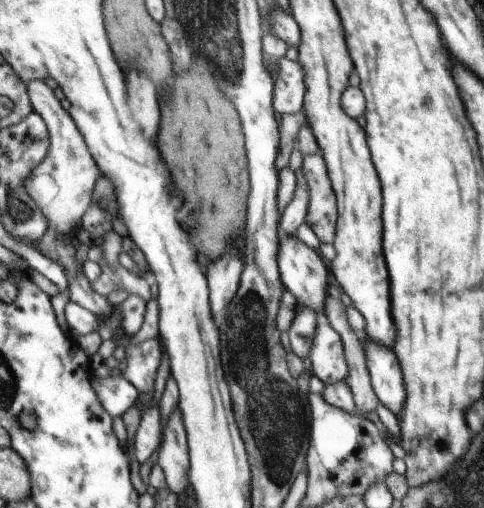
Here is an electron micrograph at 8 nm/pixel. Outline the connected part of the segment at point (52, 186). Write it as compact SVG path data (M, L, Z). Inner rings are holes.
M34 80L28 83L30 99L35 112L39 113L47 123L51 144L47 156L31 171L24 181L27 192L33 200L41 207L47 215L50 225L48 231L39 241L39 249L45 256L51 257L57 264L60 264L68 274L70 282L69 300L76 302L98 314L104 322L111 314L113 305L107 301L107 297L99 294L94 288L91 280L82 273L79 262L75 258L77 248L73 246L71 238L75 237L79 226L87 210L92 204L93 192L97 179L100 177L100 168L91 154L89 145L79 130L75 119L69 110L63 108L61 100L55 96L53 89L47 86L43 80Z

